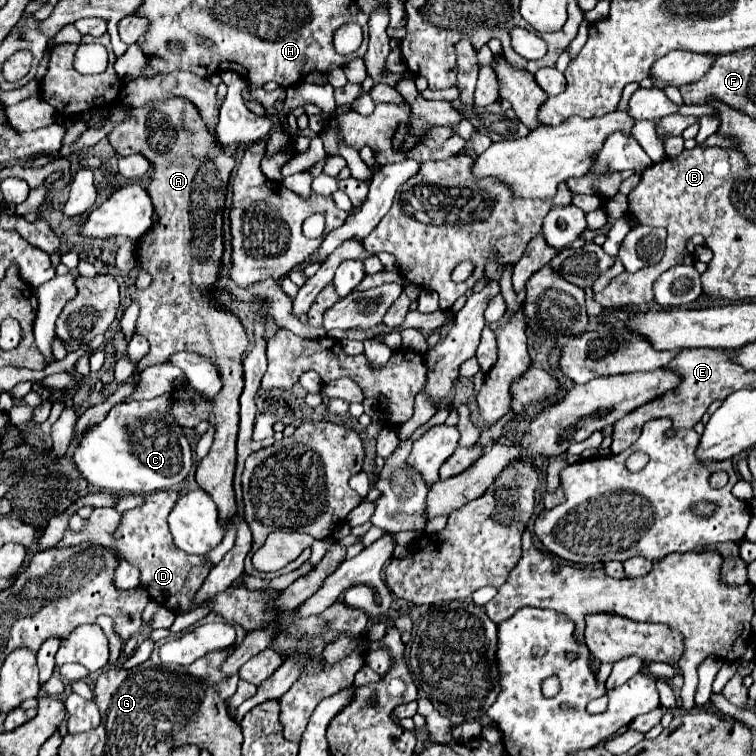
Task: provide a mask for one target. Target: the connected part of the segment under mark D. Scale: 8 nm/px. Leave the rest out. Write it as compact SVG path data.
M177 490L147 494L145 506L125 512L121 526L117 528L117 546L121 546L121 552L125 554L125 558L129 558L129 562L137 562L141 570L139 586L147 590L157 604L173 610L175 614L185 614L199 606L195 604L195 594L199 592L201 584L209 574L209 562L205 560L205 556L185 554L175 546L167 524L167 516L177 504L177 500L179 500Z

